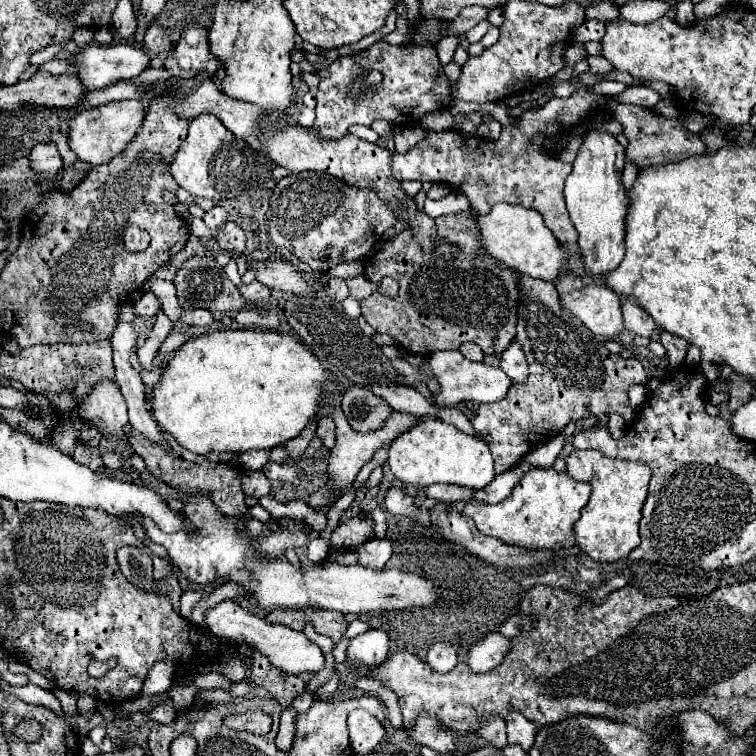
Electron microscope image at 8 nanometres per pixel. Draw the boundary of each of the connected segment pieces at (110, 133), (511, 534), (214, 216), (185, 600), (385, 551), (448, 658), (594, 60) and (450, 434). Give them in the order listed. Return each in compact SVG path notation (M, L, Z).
M120 100L120 102L108 102L100 104L96 108L84 110L70 118L68 122L68 146L78 154L80 160L98 166L110 162L114 156L118 156L128 142L134 138L138 128L142 126L146 112L142 100Z
M534 468L514 486L512 494L498 502L498 504L480 504L470 502L464 506L464 516L472 518L476 528L486 534L494 536L510 546L522 546L528 550L560 550L574 546L574 522L580 518L580 510L586 506L590 498L590 484L576 482L568 478L566 472L540 470Z
M214 206L212 210L208 210L206 214L204 214L204 224L210 228L210 230L216 230L216 228L220 228L224 222L226 222L226 216L228 216L228 212L224 210L224 208L220 208L220 206Z
M194 590L185 591L180 599L180 616L190 620L190 614L192 614L192 608L203 597L210 594L210 592L199 592Z
M372 538L358 548L358 562L368 568L382 570L392 556L392 544L386 538Z
M440 642L440 644L434 644L428 650L426 662L436 672L450 672L458 664L458 654L456 654L456 650L450 644Z
M588 56L588 62L592 74L604 74L610 70L610 62L604 56Z
M422 418L414 428L400 434L388 448L388 466L402 484L414 488L446 482L480 490L496 476L488 444L440 422L438 418Z

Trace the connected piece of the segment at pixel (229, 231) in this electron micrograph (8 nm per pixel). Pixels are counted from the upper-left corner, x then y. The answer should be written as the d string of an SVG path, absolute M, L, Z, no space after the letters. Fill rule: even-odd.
M226 222L226 224L218 230L216 242L218 242L218 246L220 246L224 252L242 254L242 252L244 252L246 236L244 236L244 232L242 232L242 228L240 228L238 224L234 224L234 222Z

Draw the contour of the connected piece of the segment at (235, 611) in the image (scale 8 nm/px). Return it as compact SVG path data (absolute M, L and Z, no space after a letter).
M224 600L216 604L214 608L208 608L204 614L204 624L212 636L232 640L232 642L246 642L248 646L260 650L264 656L270 658L270 662L278 668L282 668L288 674L300 674L300 672L318 672L324 666L324 654L320 648L310 642L302 632L294 632L280 624L268 624L266 620L246 612L240 608L234 600Z

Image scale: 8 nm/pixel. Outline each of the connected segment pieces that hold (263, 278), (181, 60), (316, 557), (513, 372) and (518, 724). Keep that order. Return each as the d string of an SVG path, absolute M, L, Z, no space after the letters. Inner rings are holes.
M274 260L274 262L252 262L250 264L256 272L256 280L268 286L270 290L284 290L302 296L314 294L314 288L304 284L300 274L294 270L294 264L288 260Z
M202 26L184 28L176 48L164 60L164 68L176 78L192 78L200 72L214 76L220 68L220 62L210 54L208 30Z
M318 538L316 542L310 542L310 550L308 550L308 560L318 564L328 556L328 542L324 538Z
M512 342L504 354L502 354L502 370L506 372L506 376L512 380L512 382L524 382L528 378L528 364L526 364L526 356L520 348L518 342Z
M518 712L508 714L506 726L508 726L508 744L518 744L520 748L524 748L528 752L534 744L534 736L538 732L538 726L534 722L526 720Z

